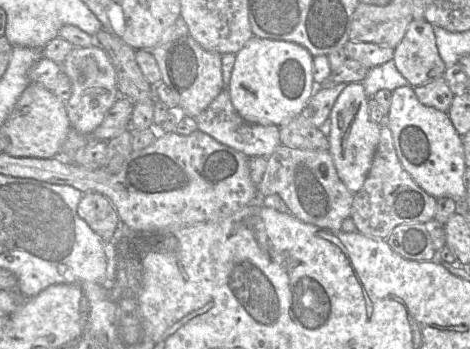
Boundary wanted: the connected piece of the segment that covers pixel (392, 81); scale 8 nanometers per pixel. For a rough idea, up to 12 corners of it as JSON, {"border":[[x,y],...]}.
{"border":[[393,59],[371,68],[361,84],[368,98],[410,86]]}

